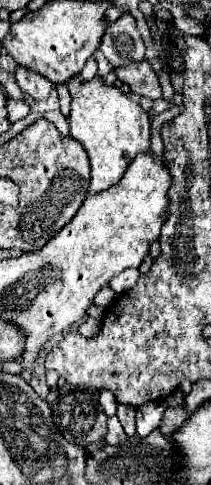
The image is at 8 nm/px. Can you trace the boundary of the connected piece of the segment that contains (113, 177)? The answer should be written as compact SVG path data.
M75 75L67 81L67 89L71 93L71 113L67 119L69 133L85 147L89 155L91 183L87 193L95 195L115 185L137 153L149 151L151 119L139 103L131 101L125 93L121 93L121 89L105 85L101 77L83 81L81 75Z

